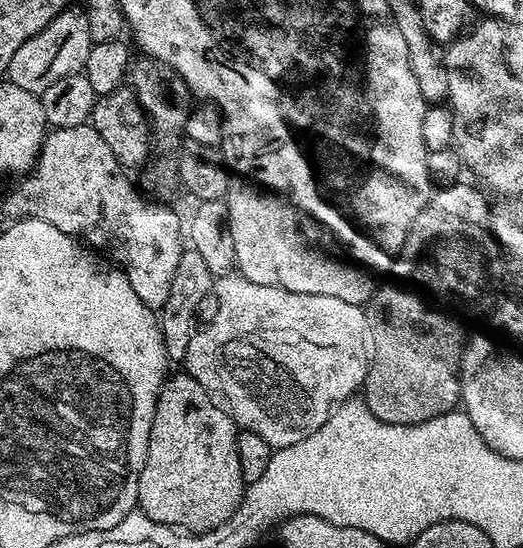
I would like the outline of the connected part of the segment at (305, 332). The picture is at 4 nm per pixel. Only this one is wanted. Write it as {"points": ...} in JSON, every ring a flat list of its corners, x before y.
{"points":[[240,276,218,277,211,294,214,299,217,297,217,311,214,312,213,319,202,330,201,327,194,329,191,340,187,344,183,366,192,378,199,380,199,384,204,390,208,390,210,394,224,403,241,430,250,430,263,436,263,440,267,440,267,444,274,448,290,446,319,429,332,414,334,406,342,400,348,399,356,391,353,389,356,386,358,389,364,383,365,373,369,367,369,344,367,341,369,329,367,328,365,311,356,301,339,300,335,296,319,296,312,292,307,294,291,292,278,286,257,284]]}

